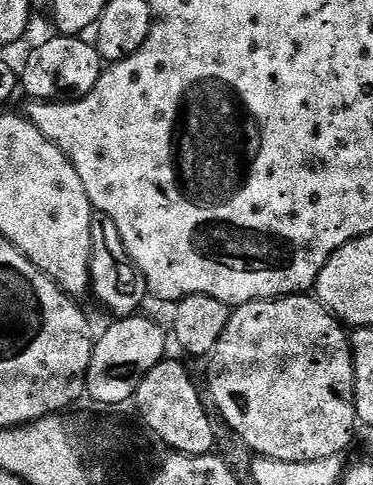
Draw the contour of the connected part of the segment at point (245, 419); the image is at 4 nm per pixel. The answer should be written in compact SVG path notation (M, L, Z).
M311 294L280 296L277 300L254 300L248 304L240 304L232 311L229 322L209 360L211 363L209 389L214 401L217 402L217 410L225 422L245 440L255 456L268 456L281 462L317 462L317 458L333 458L346 453L346 448L351 444L351 431L355 426L357 427L357 419L354 358L348 333L343 333L343 331L345 331L344 325L327 311L327 307L318 298Z

